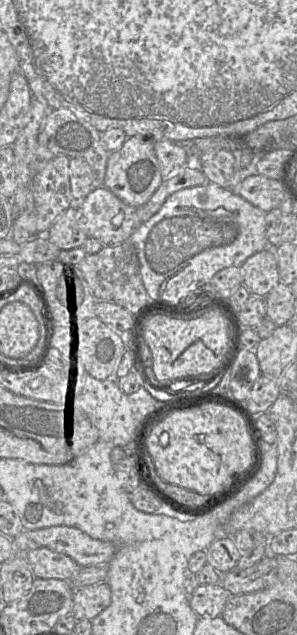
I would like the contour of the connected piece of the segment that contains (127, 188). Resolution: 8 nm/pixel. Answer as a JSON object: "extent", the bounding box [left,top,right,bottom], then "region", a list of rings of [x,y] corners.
{"extent":[103,137,163,206],"region":[[[128,137],[121,148],[110,153],[103,186],[131,206],[145,204],[163,182],[160,162],[154,149],[156,142],[142,137]]]}

